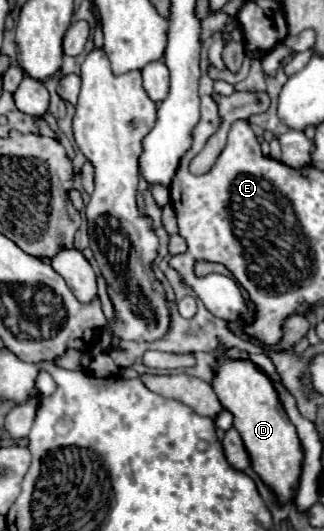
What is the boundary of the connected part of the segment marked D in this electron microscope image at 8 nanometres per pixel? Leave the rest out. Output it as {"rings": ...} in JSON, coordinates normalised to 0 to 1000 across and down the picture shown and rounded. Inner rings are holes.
{"rings":[[[676,670],[670,678],[676,689],[664,697],[657,731],[688,768],[725,783],[719,802],[744,817],[744,829],[762,844],[787,893],[849,927],[855,945],[873,953],[904,942],[910,915],[929,896],[935,844],[917,821],[917,806],[886,787],[836,716],[812,701],[799,701],[775,678],[731,678],[688,670]]]}

